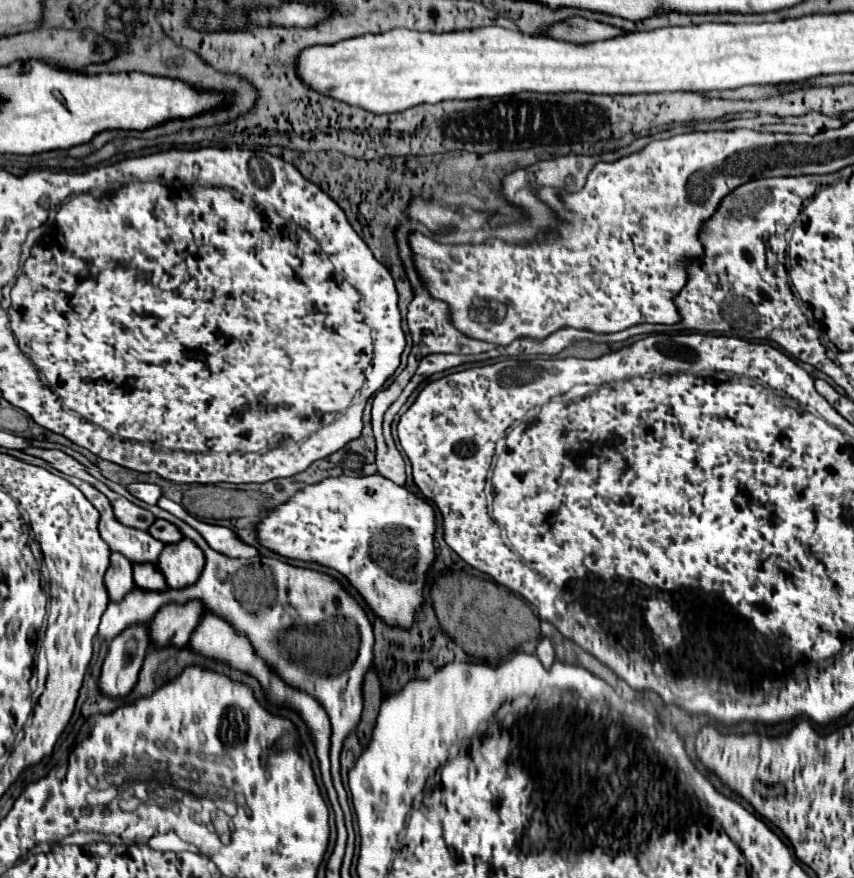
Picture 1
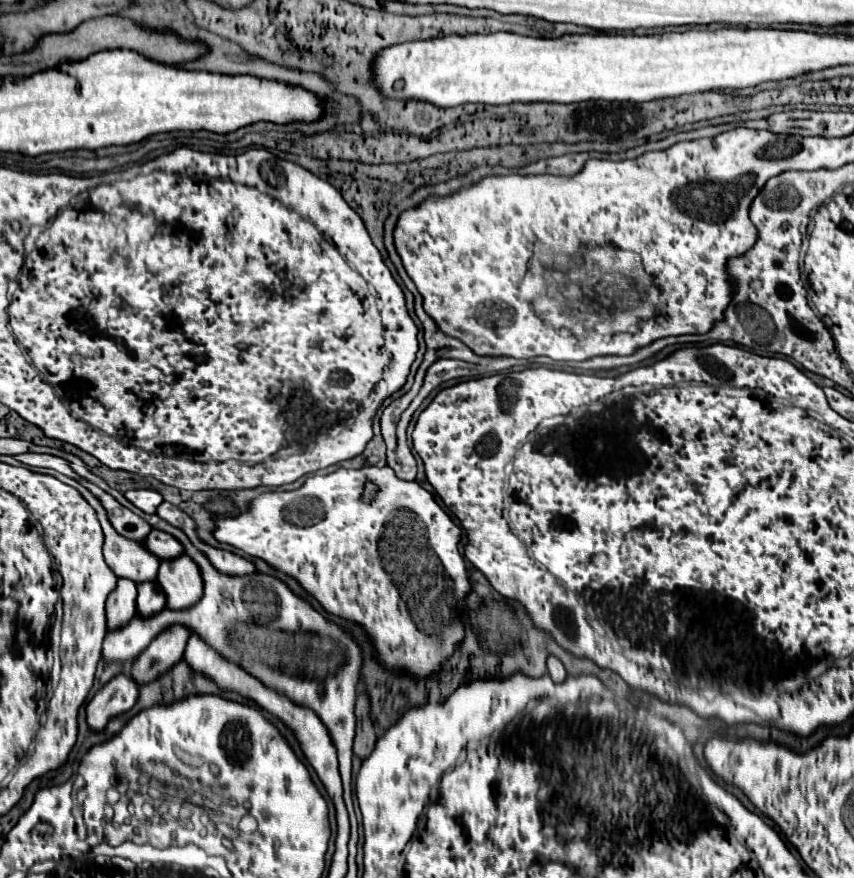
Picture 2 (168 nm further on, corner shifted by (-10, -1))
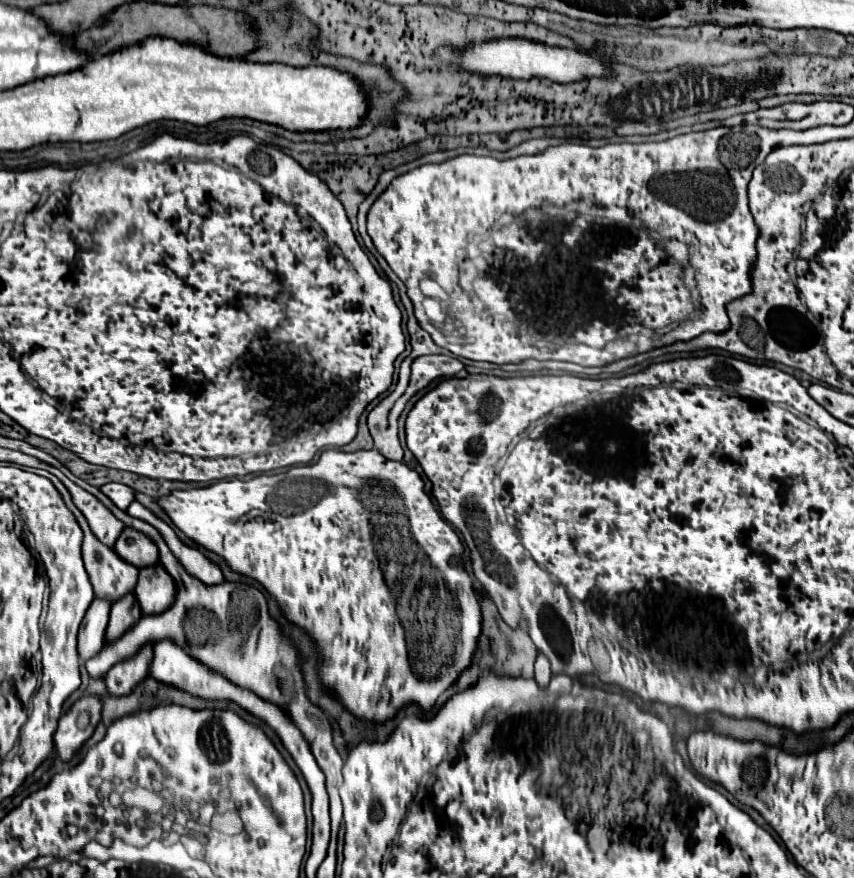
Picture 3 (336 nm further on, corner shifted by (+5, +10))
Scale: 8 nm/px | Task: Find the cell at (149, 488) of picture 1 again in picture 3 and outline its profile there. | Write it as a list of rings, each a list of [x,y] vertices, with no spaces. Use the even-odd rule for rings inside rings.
[[[110,482],[110,484],[104,484],[100,488],[120,510],[126,510],[128,504],[134,502],[134,488],[126,486],[126,484],[120,484],[120,482]]]

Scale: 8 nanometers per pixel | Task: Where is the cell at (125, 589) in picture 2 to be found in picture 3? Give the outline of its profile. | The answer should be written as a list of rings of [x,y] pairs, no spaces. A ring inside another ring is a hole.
[[[94,598],[78,632],[78,654],[82,660],[88,660],[104,646],[104,628],[108,628],[108,600]]]

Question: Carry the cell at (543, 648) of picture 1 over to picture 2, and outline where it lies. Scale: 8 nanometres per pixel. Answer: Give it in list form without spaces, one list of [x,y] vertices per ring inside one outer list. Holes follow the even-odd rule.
[[[549,657],[549,659],[547,659],[547,669],[549,669],[549,675],[551,675],[551,679],[553,679],[555,683],[561,683],[561,681],[567,677],[565,667],[563,667],[563,663],[561,663],[557,657]]]

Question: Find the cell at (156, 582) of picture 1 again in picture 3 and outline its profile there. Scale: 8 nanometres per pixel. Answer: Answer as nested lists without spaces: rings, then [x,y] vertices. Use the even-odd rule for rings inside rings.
[[[128,592],[128,596],[124,596],[124,600],[116,600],[116,604],[112,604],[106,640],[116,640],[118,636],[122,636],[128,628],[132,628],[132,624],[136,624],[136,620],[140,620],[140,616],[142,616],[142,612],[140,612],[138,600],[132,592]]]

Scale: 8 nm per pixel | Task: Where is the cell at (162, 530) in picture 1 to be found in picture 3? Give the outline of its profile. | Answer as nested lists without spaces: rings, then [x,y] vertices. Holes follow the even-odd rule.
[[[124,528],[120,538],[114,544],[114,550],[118,552],[120,558],[128,560],[130,564],[144,568],[144,566],[152,566],[158,562],[158,548],[156,544],[152,544],[152,540],[148,540],[148,536],[144,536],[142,532],[136,532],[134,528]]]

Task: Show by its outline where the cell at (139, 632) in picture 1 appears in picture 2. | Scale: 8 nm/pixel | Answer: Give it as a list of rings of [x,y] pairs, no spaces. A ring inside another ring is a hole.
[[[113,677],[87,705],[87,725],[91,731],[99,733],[107,727],[109,719],[129,711],[135,705],[139,687],[131,683],[131,677]]]

